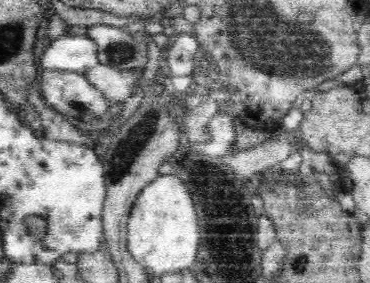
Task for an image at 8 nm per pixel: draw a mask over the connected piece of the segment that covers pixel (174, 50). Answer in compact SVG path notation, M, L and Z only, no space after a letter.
M187 33L175 34L169 43L168 66L173 76L190 75L194 71L193 55L197 53L198 43Z

